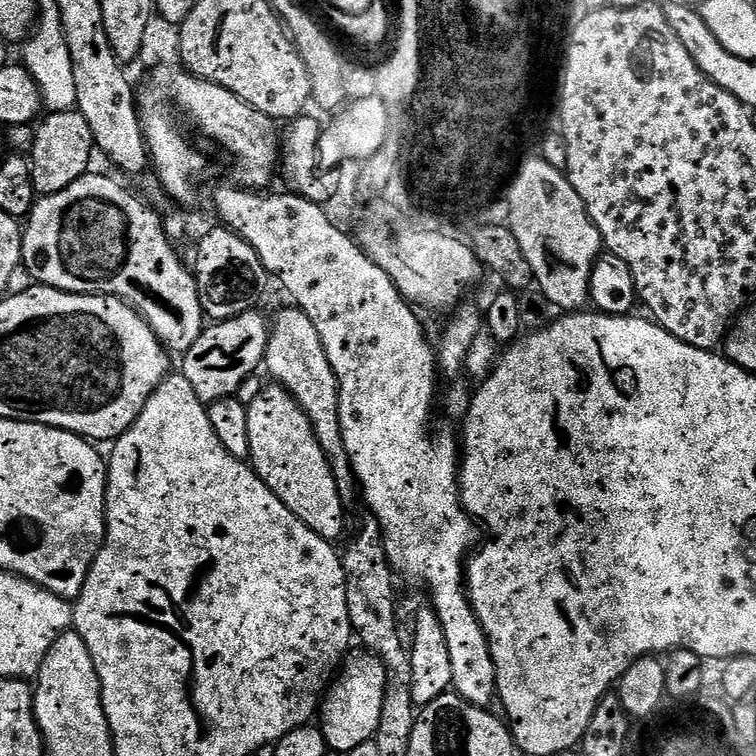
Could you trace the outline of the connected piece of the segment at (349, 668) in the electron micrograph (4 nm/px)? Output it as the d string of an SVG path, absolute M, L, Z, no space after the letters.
M367 650L359 651L353 651L345 659L342 671L335 677L322 701L322 711L318 716L318 727L324 742L333 753L347 754L354 750L354 746L362 746L362 742L373 739L378 730L388 671L377 656Z

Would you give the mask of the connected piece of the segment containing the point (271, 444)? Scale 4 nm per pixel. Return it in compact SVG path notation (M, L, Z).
M269 383L269 388L264 388L248 404L248 417L250 418L250 464L256 469L256 473L262 478L262 482L271 490L277 498L287 506L297 518L314 534L318 534L324 540L333 542L344 532L344 512L346 505L338 494L336 485L336 473L328 462L328 455L322 450L322 446L316 440L312 429L312 423L308 421L306 413L300 409L296 399L279 384Z

